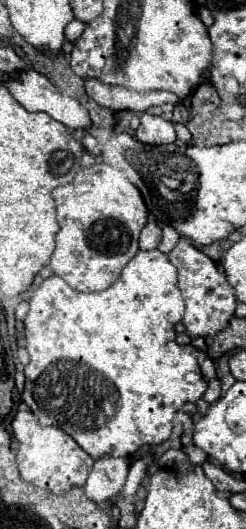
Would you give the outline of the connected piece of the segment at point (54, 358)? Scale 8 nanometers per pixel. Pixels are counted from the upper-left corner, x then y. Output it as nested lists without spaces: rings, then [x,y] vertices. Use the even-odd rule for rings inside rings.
[[[153,249],[153,251],[139,251],[121,271],[119,279],[107,287],[105,291],[99,291],[99,293],[81,293],[81,291],[75,291],[71,289],[61,277],[57,277],[53,273],[53,269],[49,269],[49,263],[35,276],[33,281],[43,281],[37,291],[33,293],[29,305],[29,313],[25,317],[25,341],[27,341],[27,351],[31,355],[31,361],[29,365],[25,367],[25,389],[21,393],[23,397],[23,403],[35,413],[37,421],[41,425],[57,425],[59,429],[63,429],[67,435],[75,437],[77,445],[85,451],[85,453],[91,453],[93,459],[99,459],[103,455],[111,455],[111,457],[125,457],[135,453],[141,445],[159,445],[163,441],[169,439],[171,435],[171,427],[173,427],[173,417],[175,413],[187,403],[195,403],[197,399],[203,397],[205,389],[207,389],[207,381],[203,379],[201,371],[199,371],[199,363],[197,363],[197,355],[199,351],[195,351],[195,347],[183,347],[183,345],[177,345],[175,341],[175,323],[179,323],[183,319],[183,297],[177,289],[177,269],[171,265],[169,257],[165,253],[161,253],[159,249]],[[71,365],[75,365],[75,369],[91,369],[91,373],[103,373],[103,377],[95,377],[95,383],[93,383],[93,377],[67,377],[67,373],[71,373]]]

